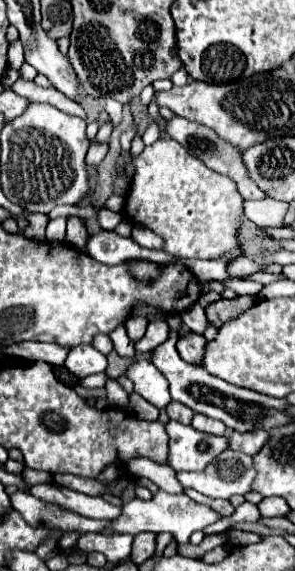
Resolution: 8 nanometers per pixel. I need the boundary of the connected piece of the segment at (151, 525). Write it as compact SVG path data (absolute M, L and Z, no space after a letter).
M158 489L150 501L142 501L142 499L132 499L128 503L124 503L122 515L118 519L114 519L112 523L112 531L116 533L130 533L130 535L138 535L144 531L152 531L152 533L172 533L176 537L177 543L188 543L188 537L194 531L204 531L208 525L220 521L222 515L214 509L210 509L208 505L200 505L196 501L192 501L190 497L186 497L184 493L174 495L168 491Z

